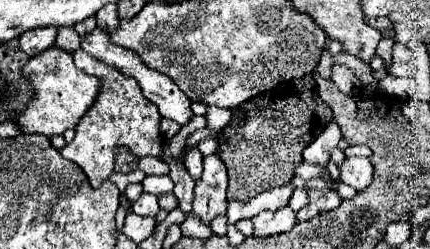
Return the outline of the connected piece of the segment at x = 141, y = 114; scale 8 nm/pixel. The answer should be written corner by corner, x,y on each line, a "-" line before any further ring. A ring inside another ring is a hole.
81,49
73,53
73,59
81,71
87,71
87,75
93,75
101,81
101,89
99,95
95,97
95,103
91,105
91,111
87,111
81,117
75,139
61,149
61,155
83,169
91,187
99,187
113,171
115,165
113,151
117,147
127,147
139,159
147,155
159,157
163,153
165,139
159,129
161,115
157,107
147,97
143,97
139,83
133,77
117,71
117,67
103,63

